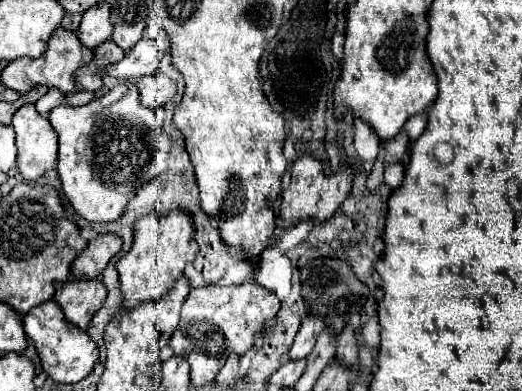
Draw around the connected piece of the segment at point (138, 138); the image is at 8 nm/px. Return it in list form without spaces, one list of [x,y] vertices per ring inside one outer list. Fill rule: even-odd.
[[[118,83],[104,97],[92,99],[82,107],[70,107],[70,105],[54,107],[48,119],[54,131],[58,133],[60,149],[58,149],[56,171],[60,175],[64,195],[68,197],[76,213],[92,223],[116,221],[122,215],[126,203],[134,197],[136,189],[166,169],[166,161],[152,159],[154,149],[148,141],[148,135],[152,129],[158,129],[158,123],[154,111],[140,105],[138,89],[134,83]]]

